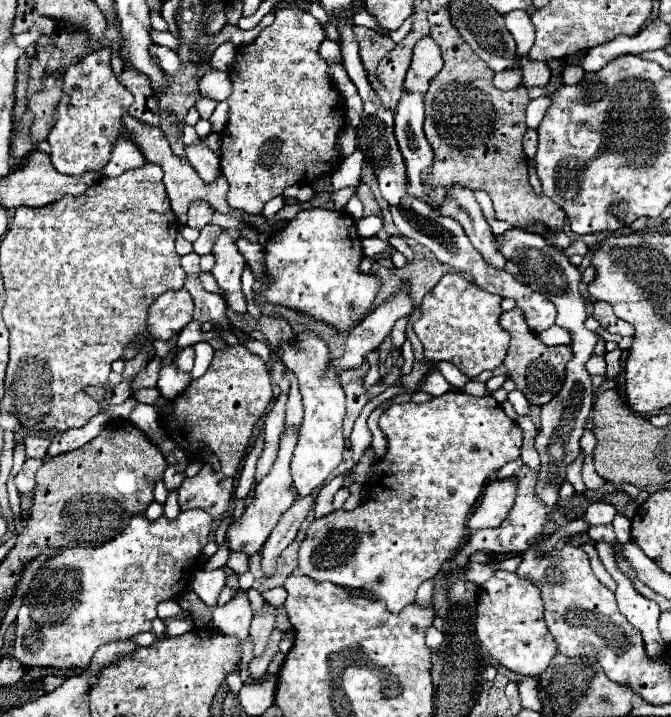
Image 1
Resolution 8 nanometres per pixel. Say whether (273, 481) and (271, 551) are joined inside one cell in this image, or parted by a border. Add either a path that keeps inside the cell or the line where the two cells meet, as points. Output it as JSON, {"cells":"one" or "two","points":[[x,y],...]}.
{"cells":"two","points":[[261,552],[269,535],[277,526],[281,515],[294,506],[298,498]]}

